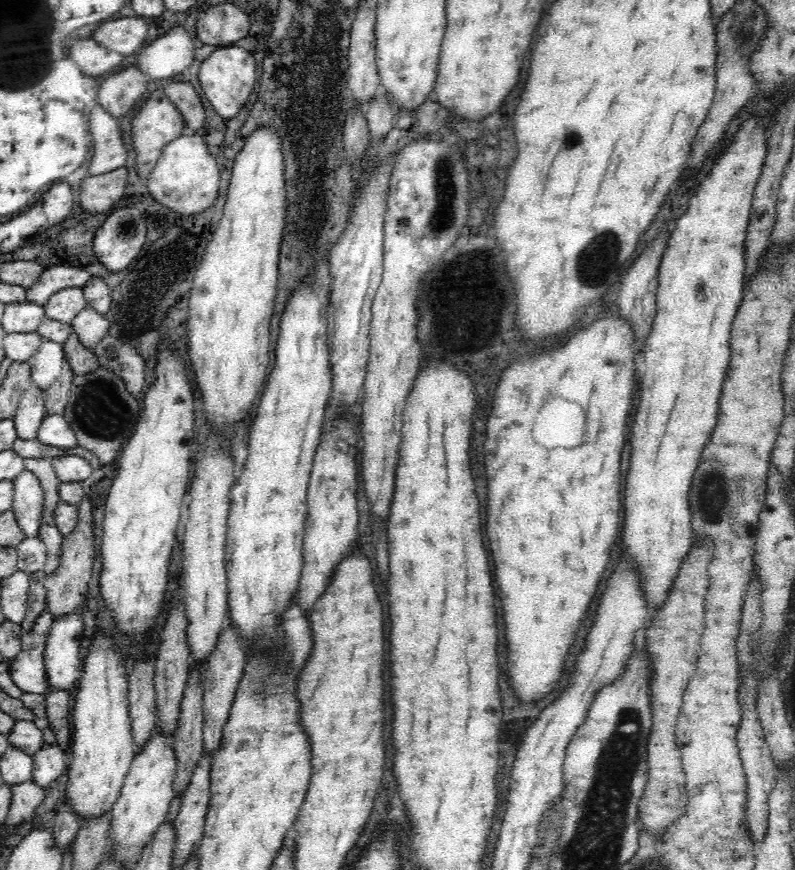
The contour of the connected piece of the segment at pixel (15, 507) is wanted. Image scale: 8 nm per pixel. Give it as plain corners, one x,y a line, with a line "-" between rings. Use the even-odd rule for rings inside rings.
24,469
13,480
14,492
11,509
24,533
25,538
39,536
43,522
44,499
46,494
38,477

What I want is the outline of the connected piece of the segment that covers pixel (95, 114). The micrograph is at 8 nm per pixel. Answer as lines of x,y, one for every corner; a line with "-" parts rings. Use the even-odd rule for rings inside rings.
98,103
92,110
90,126
94,140
94,156
88,168
90,175
97,176
118,171
128,162
128,148
118,120

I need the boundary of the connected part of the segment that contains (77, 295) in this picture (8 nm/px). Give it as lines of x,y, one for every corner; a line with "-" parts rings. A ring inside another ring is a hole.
66,288
56,292
44,304
46,317
68,324
74,320
78,312
88,306
83,295
83,288

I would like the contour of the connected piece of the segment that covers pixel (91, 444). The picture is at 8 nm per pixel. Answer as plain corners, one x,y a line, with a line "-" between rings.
98,367
88,374
73,376
69,401
63,415
74,430
77,444
91,450
102,464
108,464
117,459
126,438
132,436
140,416
140,404
126,389
124,379
106,367

